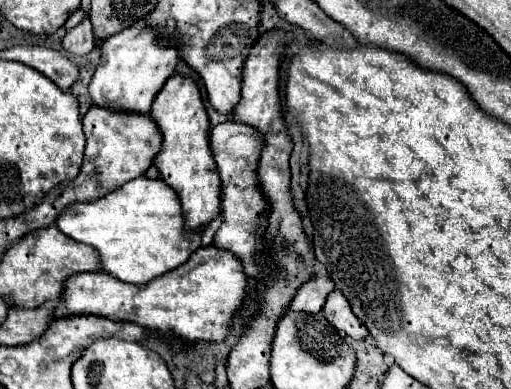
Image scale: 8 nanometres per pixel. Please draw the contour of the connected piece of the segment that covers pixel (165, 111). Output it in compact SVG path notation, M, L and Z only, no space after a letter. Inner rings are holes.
M173 74L153 100L151 116L163 132L163 146L155 158L155 166L181 198L187 230L205 228L217 214L221 202L221 182L209 146L209 116L201 102L201 92L191 76Z

